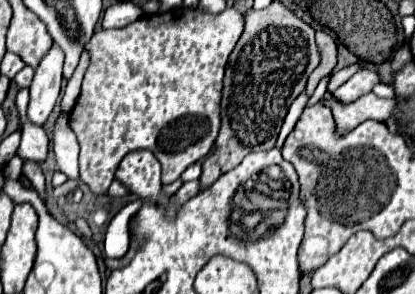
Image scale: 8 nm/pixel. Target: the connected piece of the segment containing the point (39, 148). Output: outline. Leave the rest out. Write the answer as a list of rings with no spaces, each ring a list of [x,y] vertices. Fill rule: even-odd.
[[[22,89],[18,93],[18,99],[16,99],[16,107],[18,107],[18,113],[20,113],[20,123],[22,123],[22,141],[20,141],[16,155],[22,161],[44,163],[46,155],[48,155],[50,139],[42,127],[28,121],[28,117],[26,117],[28,99],[30,99],[28,89]]]

